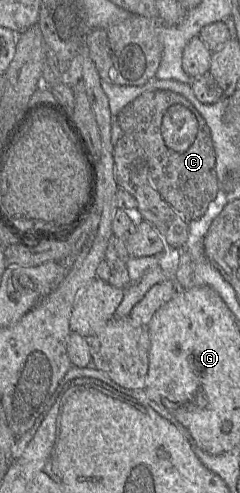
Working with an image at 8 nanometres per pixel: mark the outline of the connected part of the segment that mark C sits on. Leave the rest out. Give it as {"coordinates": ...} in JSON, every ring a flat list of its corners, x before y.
{"coordinates":[[170,90,147,91,117,115,119,126,141,147,150,178,161,197,186,221,205,214,219,192,210,128,184,96]]}

